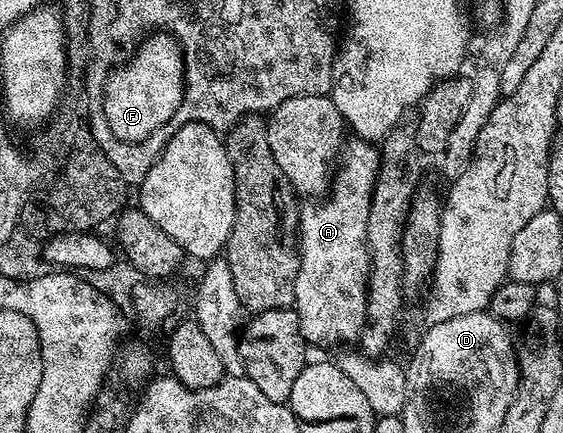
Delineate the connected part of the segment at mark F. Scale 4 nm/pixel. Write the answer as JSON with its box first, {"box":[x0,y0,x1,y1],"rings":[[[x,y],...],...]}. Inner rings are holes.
{"box":[102,30,185,144],"rings":[[[157,30],[146,35],[134,49],[130,58],[106,77],[105,89],[102,92],[102,119],[108,124],[108,129],[120,141],[132,144],[143,141],[144,138],[160,131],[169,120],[176,117],[185,92],[185,60],[181,45],[169,33]]]}

